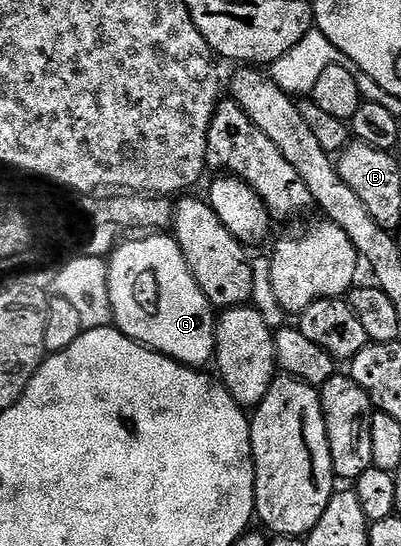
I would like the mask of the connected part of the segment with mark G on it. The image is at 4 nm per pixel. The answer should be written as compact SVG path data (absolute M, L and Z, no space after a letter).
M145 235L142 241L129 241L112 250L108 258L109 298L113 308L116 328L126 333L132 341L146 345L149 349L179 361L190 367L205 367L214 360L217 351L215 332L215 309L210 305L205 293L197 286L197 281L181 254L176 240L169 235Z

